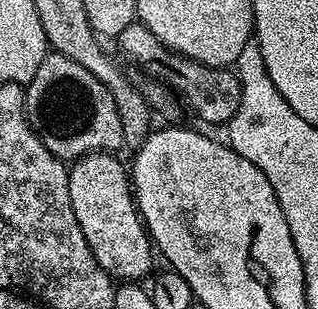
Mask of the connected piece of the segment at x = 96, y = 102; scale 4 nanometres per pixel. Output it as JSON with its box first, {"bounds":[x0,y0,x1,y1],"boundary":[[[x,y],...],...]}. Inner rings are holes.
{"bounds":[25,52,123,159],"boundary":[[[47,52],[36,75],[31,79],[29,85],[25,86],[25,91],[26,120],[38,131],[42,131],[46,125],[44,140],[54,154],[77,159],[85,157],[87,153],[118,151],[114,149],[123,148],[120,115],[116,115],[116,103],[112,99],[108,87],[104,87],[104,83],[100,83],[100,79],[96,79],[96,75],[92,75],[92,71],[80,67],[80,63],[68,59],[63,53]]]}

